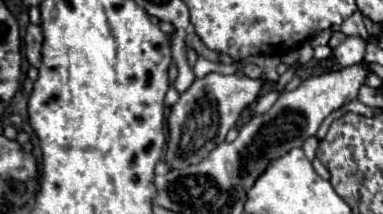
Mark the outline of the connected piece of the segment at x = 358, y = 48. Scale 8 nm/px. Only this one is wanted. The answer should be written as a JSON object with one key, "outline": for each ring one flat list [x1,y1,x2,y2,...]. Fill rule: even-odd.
{"outline":[[351,35,347,37,337,49,333,49,333,57,339,65,343,67,351,67,351,65,357,65,363,61,365,57,365,41,357,35]]}

